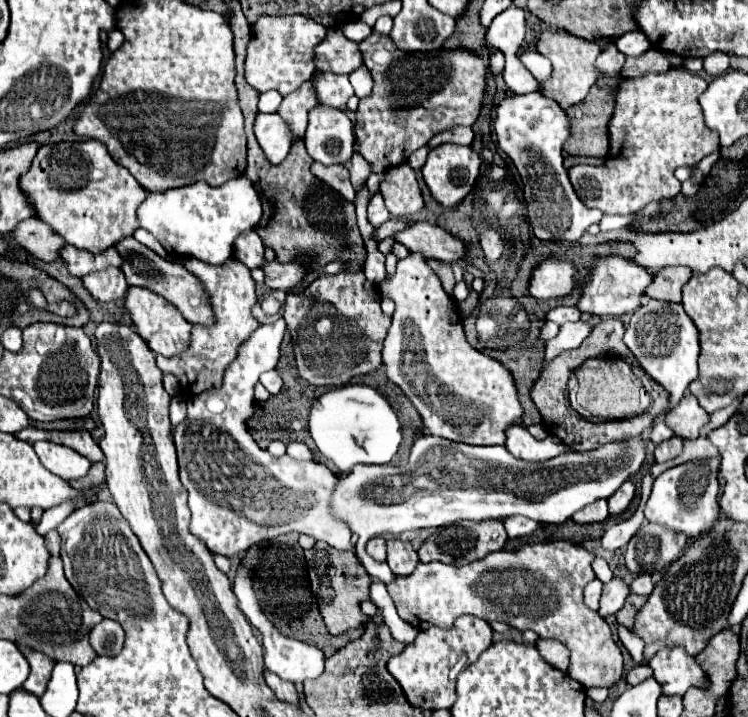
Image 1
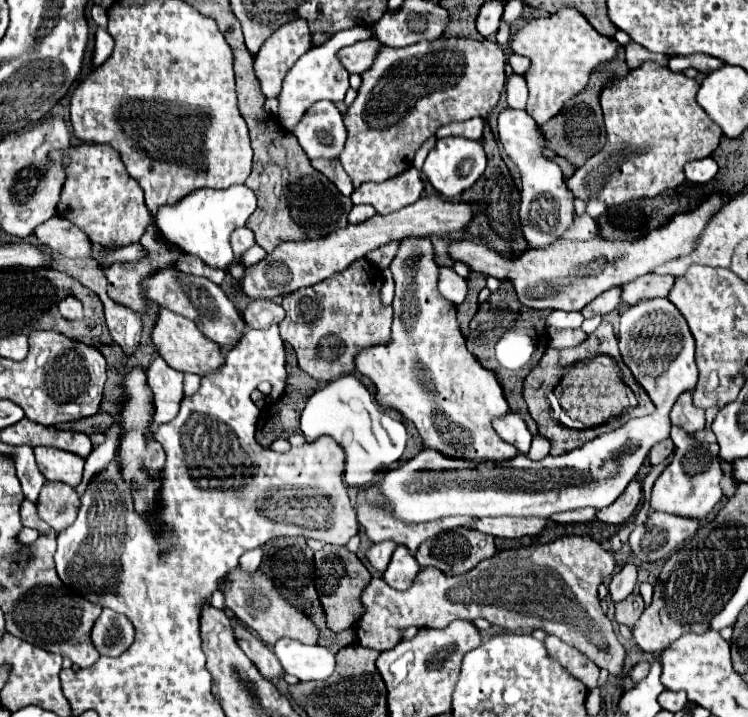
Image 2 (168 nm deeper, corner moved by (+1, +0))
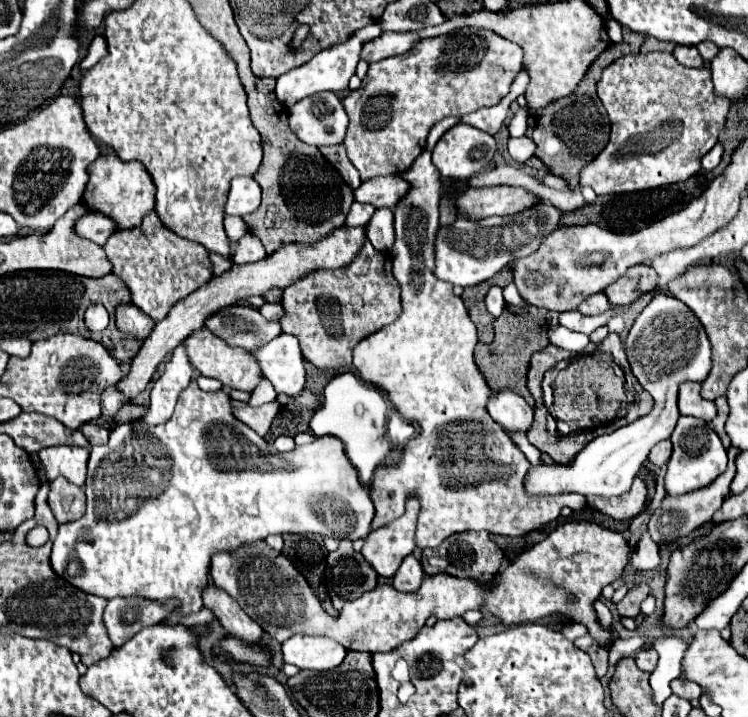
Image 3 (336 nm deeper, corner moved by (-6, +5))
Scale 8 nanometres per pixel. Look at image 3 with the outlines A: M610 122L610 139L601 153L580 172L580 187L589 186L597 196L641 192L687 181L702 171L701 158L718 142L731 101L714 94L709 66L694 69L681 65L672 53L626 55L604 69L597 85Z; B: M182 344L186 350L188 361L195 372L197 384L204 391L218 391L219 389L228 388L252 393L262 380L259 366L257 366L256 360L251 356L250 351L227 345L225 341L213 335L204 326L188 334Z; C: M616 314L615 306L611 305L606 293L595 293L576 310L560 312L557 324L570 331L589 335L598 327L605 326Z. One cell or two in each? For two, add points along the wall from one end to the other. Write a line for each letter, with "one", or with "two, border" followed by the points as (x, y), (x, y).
A: one
B: two, border (196, 375), (204, 374), (208, 377), (216, 378), (225, 387)
C: two, border (614, 308), (612, 307), (605, 312), (595, 315), (587, 315), (575, 310)

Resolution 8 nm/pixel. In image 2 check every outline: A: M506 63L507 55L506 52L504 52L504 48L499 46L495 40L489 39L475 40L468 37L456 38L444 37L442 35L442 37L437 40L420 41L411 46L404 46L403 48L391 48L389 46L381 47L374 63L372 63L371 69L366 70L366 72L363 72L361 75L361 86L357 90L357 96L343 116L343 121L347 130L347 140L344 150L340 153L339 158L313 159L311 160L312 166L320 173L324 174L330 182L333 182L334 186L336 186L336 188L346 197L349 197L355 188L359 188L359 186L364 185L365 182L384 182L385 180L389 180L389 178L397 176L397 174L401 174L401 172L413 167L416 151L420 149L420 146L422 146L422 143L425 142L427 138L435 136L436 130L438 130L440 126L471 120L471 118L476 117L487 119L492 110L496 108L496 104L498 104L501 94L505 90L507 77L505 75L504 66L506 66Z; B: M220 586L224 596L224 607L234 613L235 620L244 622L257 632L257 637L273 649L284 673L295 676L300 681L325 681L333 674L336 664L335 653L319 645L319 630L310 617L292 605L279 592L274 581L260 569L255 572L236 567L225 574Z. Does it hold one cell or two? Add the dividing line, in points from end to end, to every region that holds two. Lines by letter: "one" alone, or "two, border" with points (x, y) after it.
A: two, border (339, 158), (341, 166), (350, 178), (354, 189)
B: two, border (318, 645), (306, 644), (285, 636), (280, 637), (272, 647)

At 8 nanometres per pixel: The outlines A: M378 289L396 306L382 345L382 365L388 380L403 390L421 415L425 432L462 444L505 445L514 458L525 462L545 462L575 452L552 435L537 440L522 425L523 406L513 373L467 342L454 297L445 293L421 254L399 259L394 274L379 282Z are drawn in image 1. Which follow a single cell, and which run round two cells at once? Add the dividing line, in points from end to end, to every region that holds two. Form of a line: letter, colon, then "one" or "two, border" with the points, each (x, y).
A: two, border (521, 421), (517, 420), (505, 431), (504, 444)

